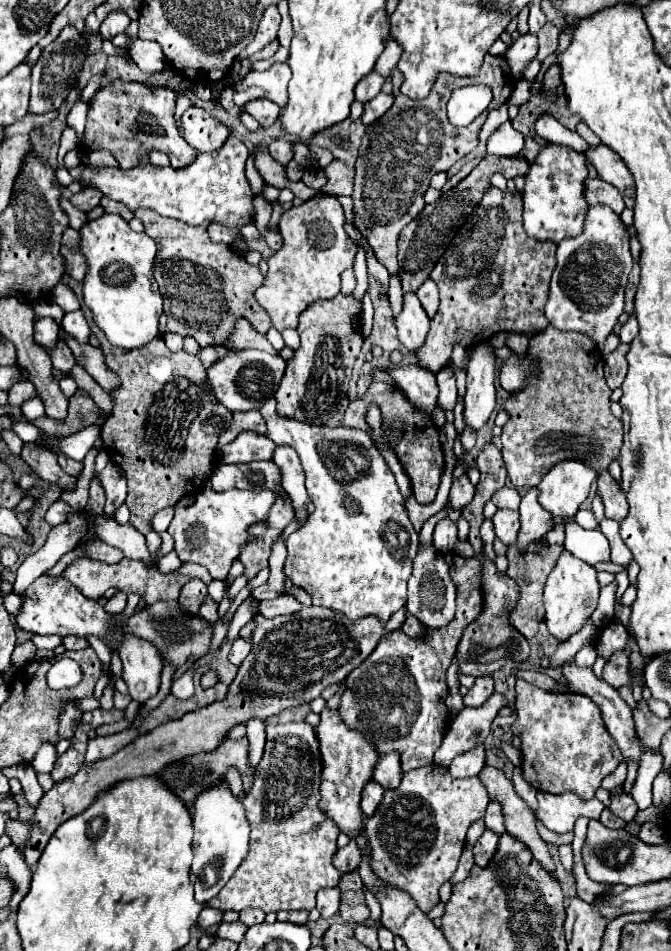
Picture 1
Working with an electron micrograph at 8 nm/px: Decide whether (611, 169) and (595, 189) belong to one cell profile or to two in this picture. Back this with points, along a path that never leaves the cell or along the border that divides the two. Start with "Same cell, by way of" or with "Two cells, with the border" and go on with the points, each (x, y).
Two cells, with the border (599, 177), (604, 182), (609, 182), (620, 190), (625, 207)

